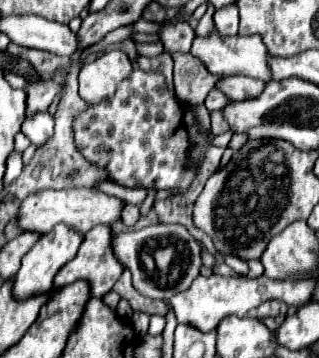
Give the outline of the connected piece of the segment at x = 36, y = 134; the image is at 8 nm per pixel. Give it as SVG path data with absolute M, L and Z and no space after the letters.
M40 112L34 116L28 116L22 124L22 132L30 138L34 146L42 146L54 134L54 118L48 112Z

